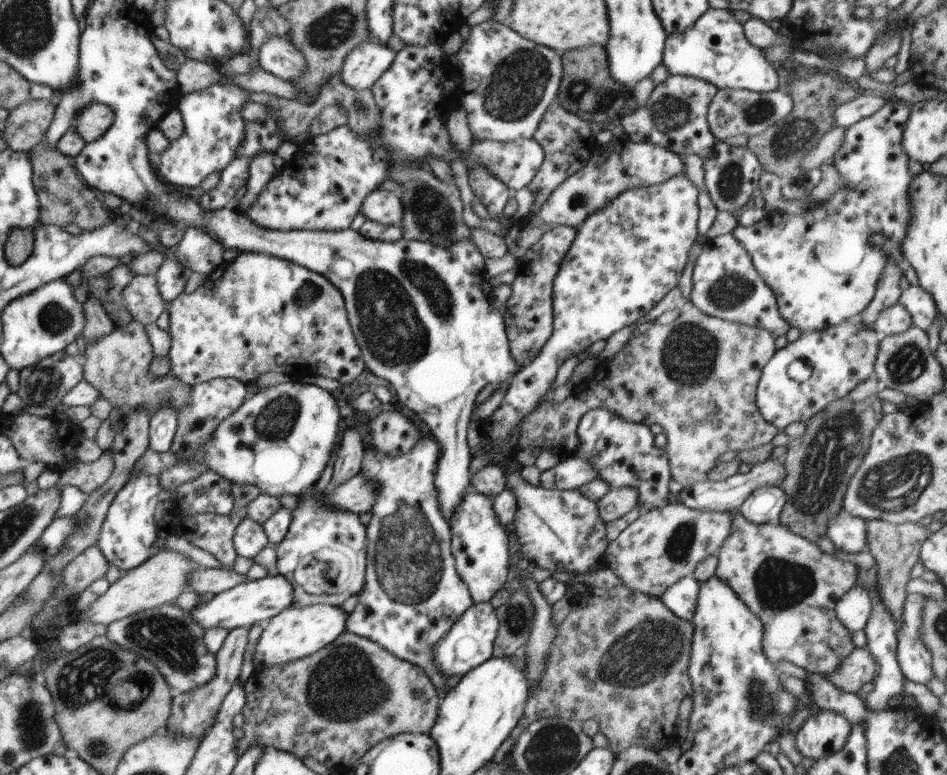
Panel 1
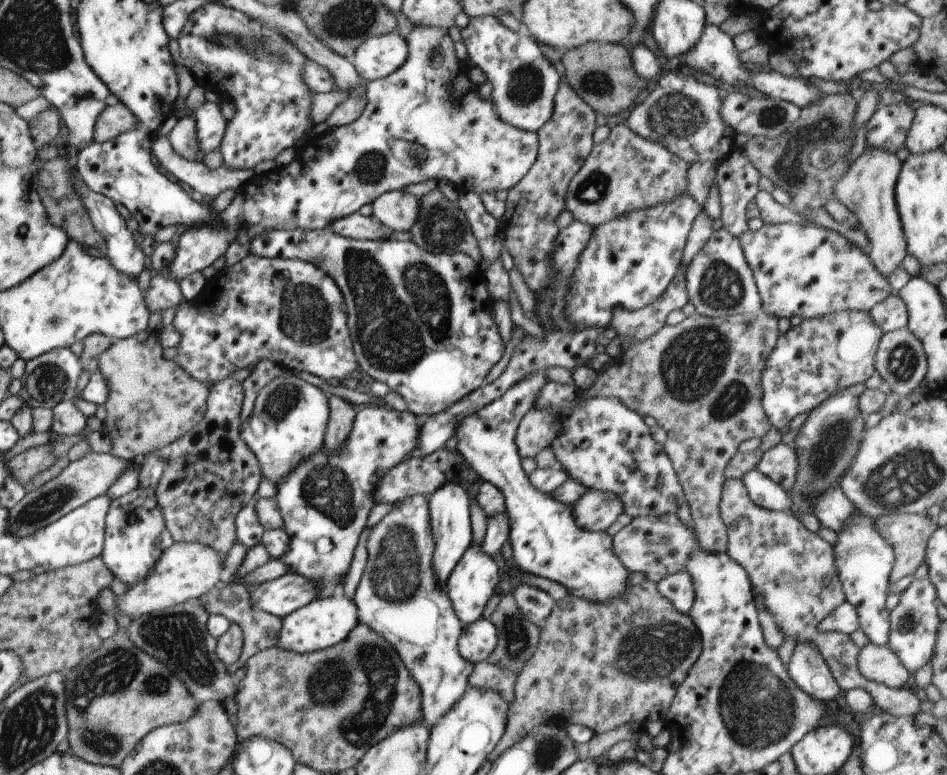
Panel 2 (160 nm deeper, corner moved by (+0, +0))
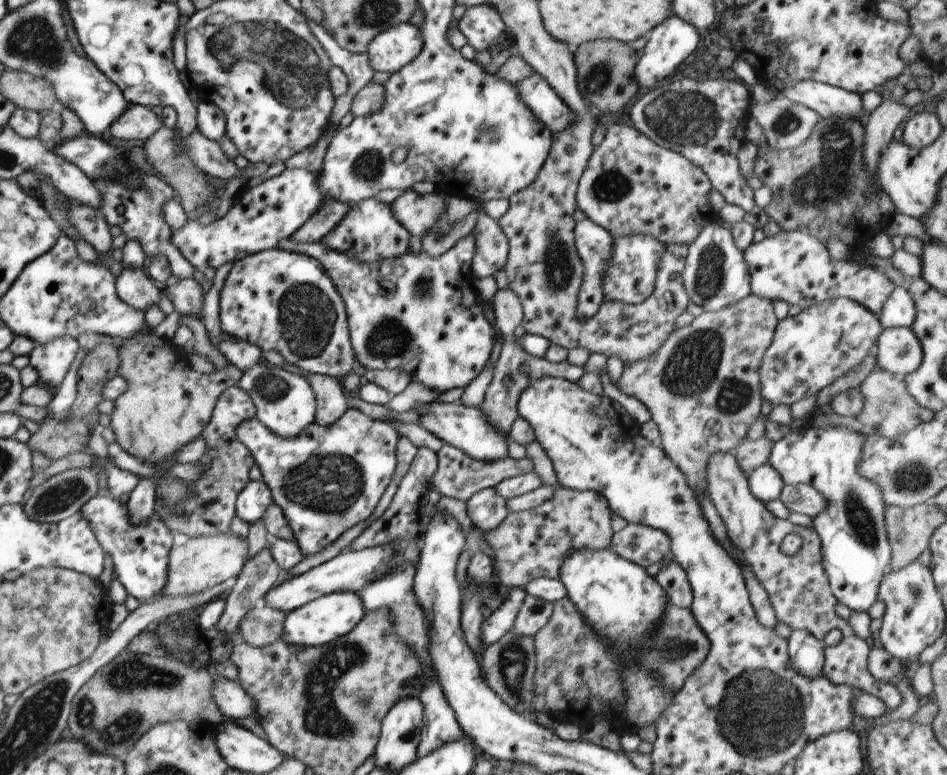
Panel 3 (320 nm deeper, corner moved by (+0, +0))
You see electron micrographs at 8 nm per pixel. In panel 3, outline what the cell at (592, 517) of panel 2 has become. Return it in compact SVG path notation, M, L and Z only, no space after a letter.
M558 484L553 495L540 506L508 513L494 530L483 534L494 554L495 581L501 589L524 590L528 583L540 577L560 579L560 569L574 551L610 548L613 513L601 494Z

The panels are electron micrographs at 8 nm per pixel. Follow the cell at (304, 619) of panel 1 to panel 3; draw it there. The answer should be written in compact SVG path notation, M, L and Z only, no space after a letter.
M356 591L333 592L290 611L284 621L282 638L296 647L317 647L349 633L366 614Z

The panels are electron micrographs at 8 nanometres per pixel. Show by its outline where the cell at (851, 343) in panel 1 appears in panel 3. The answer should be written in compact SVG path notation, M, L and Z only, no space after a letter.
M847 298L825 300L802 309L795 316L787 316L777 324L772 342L764 353L759 368L761 395L773 406L792 406L797 400L808 395L818 394L824 387L832 385L846 373L855 370L876 346L883 326L879 318L858 301Z

